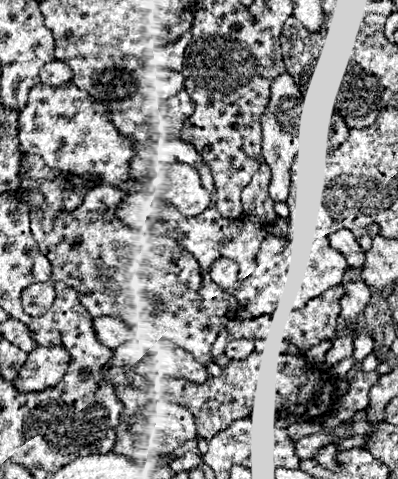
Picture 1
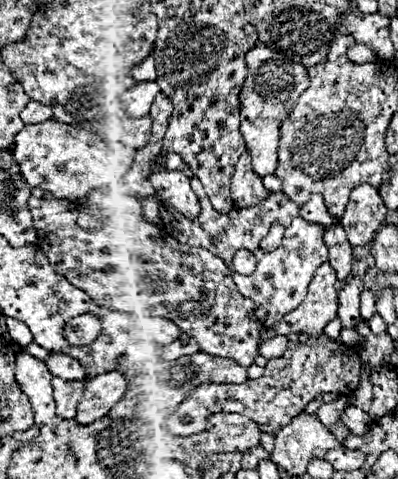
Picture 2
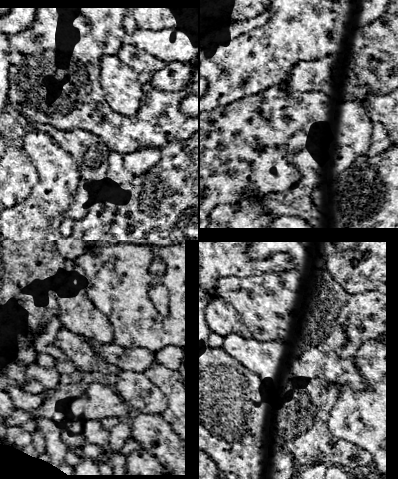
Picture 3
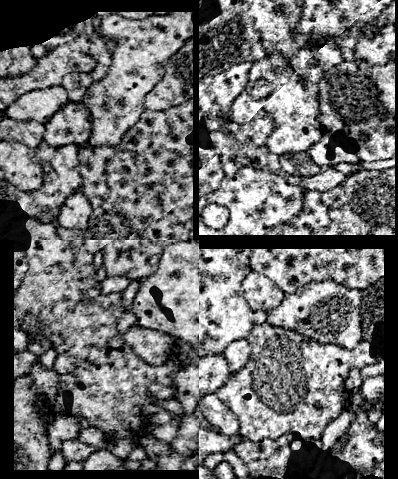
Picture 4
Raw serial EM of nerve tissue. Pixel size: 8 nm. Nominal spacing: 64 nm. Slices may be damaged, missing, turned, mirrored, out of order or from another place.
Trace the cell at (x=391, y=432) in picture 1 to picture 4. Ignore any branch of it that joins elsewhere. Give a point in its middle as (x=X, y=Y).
(x=61, y=430)

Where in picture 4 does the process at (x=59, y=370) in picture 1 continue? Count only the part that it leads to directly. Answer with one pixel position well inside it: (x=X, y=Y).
(x=21, y=166)

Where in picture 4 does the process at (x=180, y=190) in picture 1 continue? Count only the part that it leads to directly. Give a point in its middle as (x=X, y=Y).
(x=366, y=223)

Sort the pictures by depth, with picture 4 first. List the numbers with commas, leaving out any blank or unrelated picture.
4, 3, 2, 1

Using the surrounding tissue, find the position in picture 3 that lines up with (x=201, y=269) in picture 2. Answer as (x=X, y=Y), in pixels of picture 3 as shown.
(x=184, y=228)

